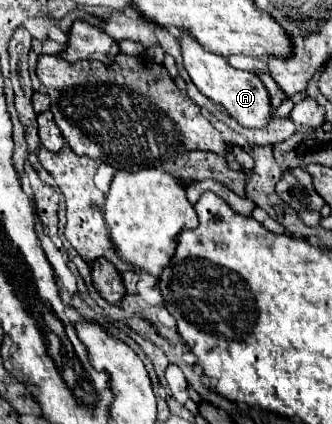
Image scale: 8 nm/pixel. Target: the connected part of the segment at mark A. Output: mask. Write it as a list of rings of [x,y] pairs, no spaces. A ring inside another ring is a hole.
[[[187,32],[179,38],[181,42],[181,52],[183,52],[183,64],[193,80],[193,84],[199,88],[203,96],[213,100],[215,104],[223,106],[231,118],[235,118],[241,126],[245,128],[265,128],[273,116],[273,108],[269,102],[267,88],[259,80],[257,74],[245,72],[245,70],[235,70],[225,56],[217,56],[211,52],[205,52]]]

